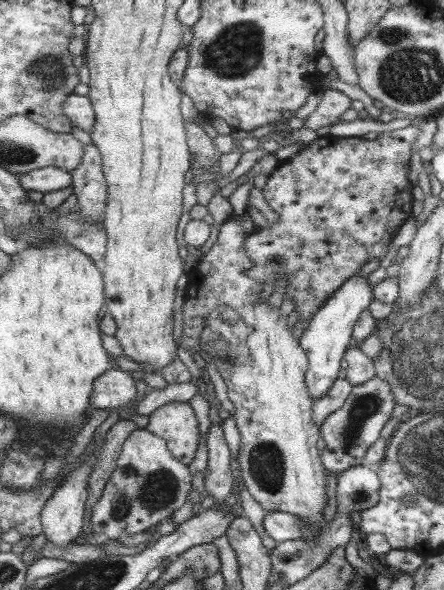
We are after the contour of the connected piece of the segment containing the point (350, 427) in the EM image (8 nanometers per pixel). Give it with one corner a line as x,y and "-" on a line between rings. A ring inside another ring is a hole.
373,377
359,386
352,386
344,404
335,412
329,414
321,424
325,447
322,453
322,466
327,473
337,477
339,473
364,464
366,450
379,439
379,432
396,408
394,394
390,386
382,379

